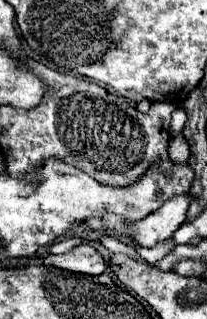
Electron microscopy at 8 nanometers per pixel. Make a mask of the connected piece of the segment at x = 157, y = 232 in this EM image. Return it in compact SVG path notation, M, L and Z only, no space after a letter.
M177 194L175 198L167 200L157 212L145 216L137 224L131 226L131 236L139 246L155 246L167 240L185 220L187 208L191 206L189 194Z

